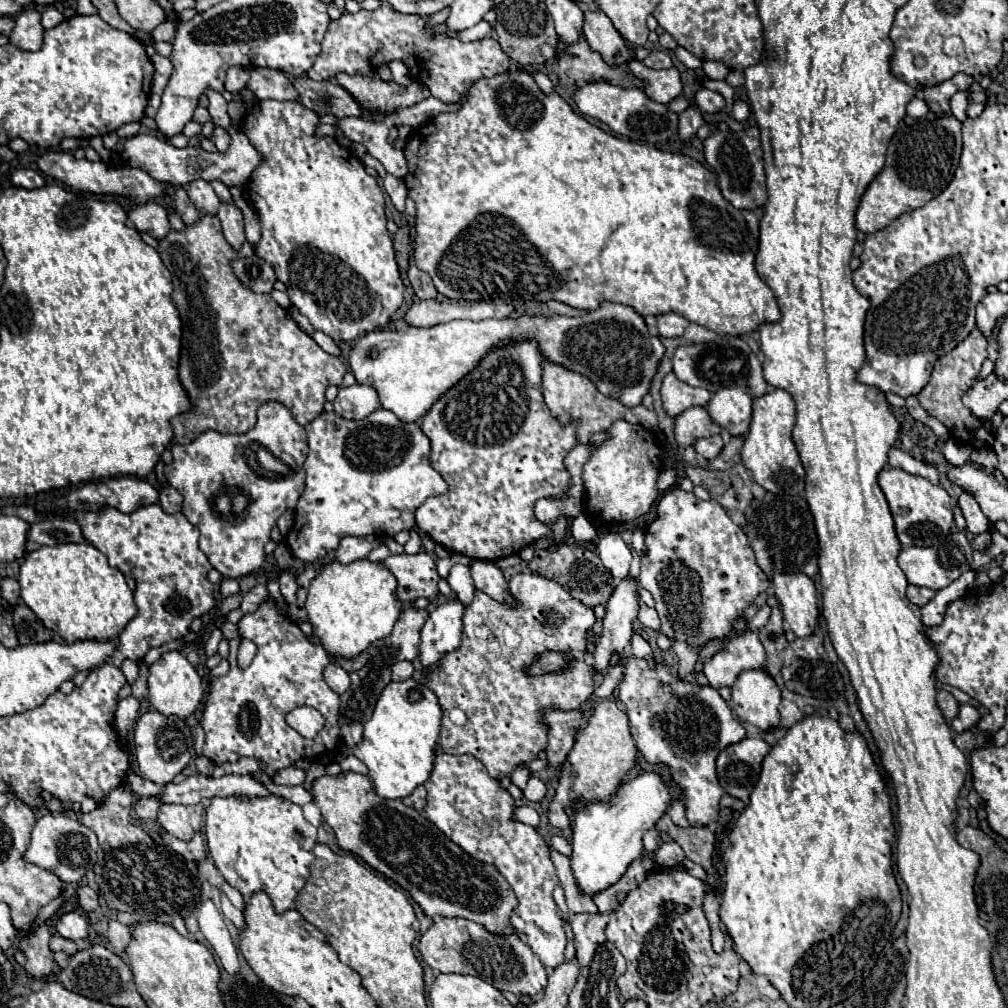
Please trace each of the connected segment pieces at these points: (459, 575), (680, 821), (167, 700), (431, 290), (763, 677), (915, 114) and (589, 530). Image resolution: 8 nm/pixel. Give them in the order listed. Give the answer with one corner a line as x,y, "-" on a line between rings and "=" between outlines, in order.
455,564
447,576
447,582
451,586
451,590
457,594
457,598
467,606
473,598
475,586
473,586
473,578
469,574
469,568
463,564
=
675,800
673,806
667,810
667,814
671,816
671,820
673,820
675,826
679,826
679,828
687,828
689,826
689,822
685,818
685,806
683,806
681,800
=
167,652
149,668
149,702
157,712
165,716
189,718
203,700
203,680
189,664
189,660
179,652
=
411,264
407,276
411,280
411,286
413,286
417,298
421,298
421,300
435,300
437,298
435,284
433,284
433,280
431,280
431,276
427,272
423,272
415,264
=
763,668
743,670
737,676
735,684
731,686
731,702
729,702
731,710
737,714
737,718
741,722
755,724
761,730
769,730
779,724
779,710
777,710
779,702
781,702
781,690
779,690
777,682
=
916,97
913,98
906,107
906,114
915,119
924,118
928,111
929,108
925,101
=
581,514
577,518
573,518
571,522
571,536
577,540
577,542
591,542
597,538
597,530
595,526
591,524
589,516

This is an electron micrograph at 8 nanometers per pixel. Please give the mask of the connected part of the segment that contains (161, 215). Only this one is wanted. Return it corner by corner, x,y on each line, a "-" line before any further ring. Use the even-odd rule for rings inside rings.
153,200
143,202
143,204
135,204
129,210
129,218
127,218
125,224
129,228
139,230
139,232
147,232
157,240
167,236
167,232
171,230
165,208
157,202
153,202

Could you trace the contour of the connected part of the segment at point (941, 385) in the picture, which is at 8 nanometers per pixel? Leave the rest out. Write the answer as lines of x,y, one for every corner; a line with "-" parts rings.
975,326
971,330
971,334
957,344
947,356
941,356
933,368
931,380
929,384
919,392
919,402
921,406
935,416
937,420
941,420
955,438
959,438
961,442
973,446
973,448
989,448
991,440
993,440
993,430
997,430
997,426
1001,424
1003,416
999,412
995,412
995,416
991,420
977,420
963,404
961,404
961,394
967,392
973,384
975,384
975,376
981,368
981,364
987,358
987,340
983,336
983,332
979,332
979,328

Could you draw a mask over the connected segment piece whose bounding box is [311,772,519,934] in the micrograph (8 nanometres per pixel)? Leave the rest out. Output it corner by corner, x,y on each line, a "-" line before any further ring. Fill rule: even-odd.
355,772
321,776
315,780
311,794
323,814
323,822
335,830
339,848
361,856
377,872
395,880
429,918
467,918
491,934
505,934
505,930
519,934
509,924
511,912
515,912
519,902
499,870
493,864
483,864
467,856
463,848
447,840
415,808
405,806
401,800
381,798
371,780

